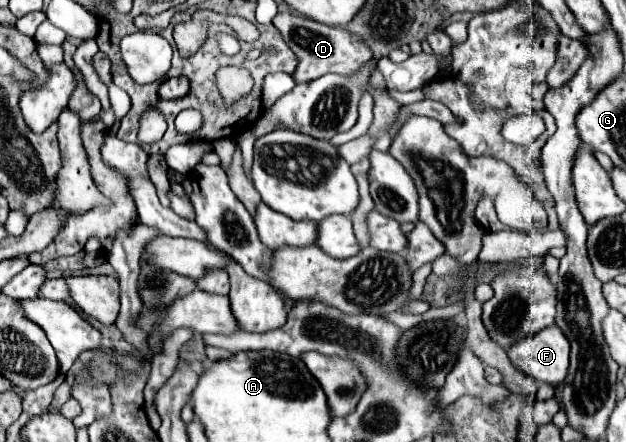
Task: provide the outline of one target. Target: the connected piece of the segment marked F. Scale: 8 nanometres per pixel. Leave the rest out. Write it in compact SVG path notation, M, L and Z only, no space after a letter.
M558 325L542 329L538 335L526 337L508 349L508 357L526 375L552 387L564 383L570 365L570 343Z

